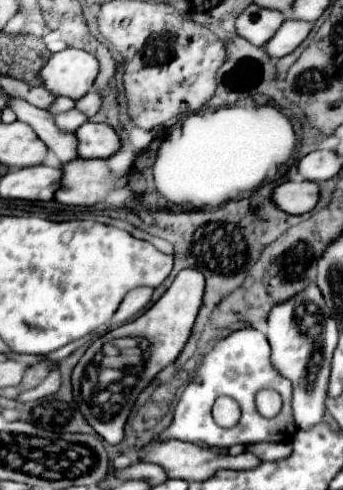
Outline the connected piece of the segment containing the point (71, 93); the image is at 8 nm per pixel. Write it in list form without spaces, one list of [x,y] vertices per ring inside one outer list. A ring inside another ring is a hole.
[[[65,48],[45,62],[39,72],[41,86],[49,88],[53,96],[67,96],[71,100],[83,98],[99,72],[99,64],[93,54],[85,50]]]

